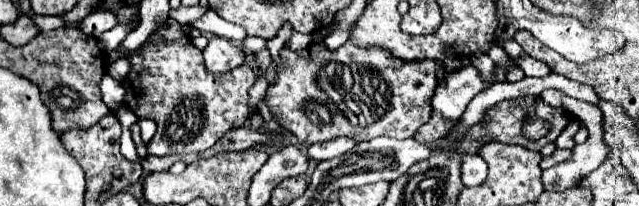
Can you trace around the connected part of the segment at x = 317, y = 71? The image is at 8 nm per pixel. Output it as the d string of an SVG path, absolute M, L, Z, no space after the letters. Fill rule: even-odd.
M323 41L299 51L281 47L275 65L277 79L267 87L265 103L273 119L303 145L323 143L339 135L357 141L381 135L409 139L431 117L429 97L437 87L435 67L435 61L401 61L387 49L359 47L351 41L335 51L327 49Z

